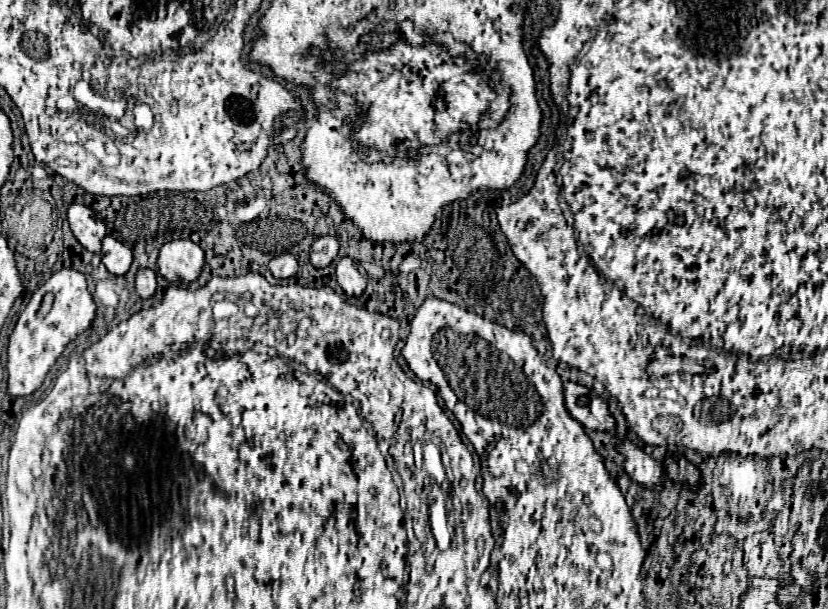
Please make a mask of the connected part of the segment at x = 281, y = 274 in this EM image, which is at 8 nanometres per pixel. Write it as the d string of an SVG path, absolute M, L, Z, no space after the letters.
M280 254L268 264L274 278L292 278L298 272L298 262L292 254Z

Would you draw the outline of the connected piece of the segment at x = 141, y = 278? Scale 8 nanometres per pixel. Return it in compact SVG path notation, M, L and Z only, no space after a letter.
M142 268L136 274L136 292L140 298L152 298L156 292L156 274L150 268Z

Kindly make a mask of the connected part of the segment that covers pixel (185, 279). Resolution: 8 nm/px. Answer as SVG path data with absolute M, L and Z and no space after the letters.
M192 240L166 242L158 256L158 270L168 282L190 284L194 282L204 266L204 250Z

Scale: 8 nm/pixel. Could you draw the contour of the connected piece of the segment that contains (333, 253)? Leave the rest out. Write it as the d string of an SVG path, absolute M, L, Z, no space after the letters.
M334 236L318 238L314 242L314 246L310 248L310 264L314 268L318 268L318 270L330 266L338 256L338 248L340 248L340 244L338 244L338 240Z

